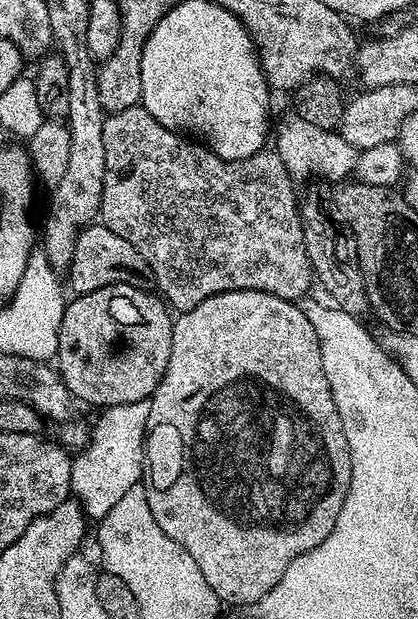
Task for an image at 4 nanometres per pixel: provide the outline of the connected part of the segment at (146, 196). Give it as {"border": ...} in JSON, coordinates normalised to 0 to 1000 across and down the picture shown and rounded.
{"border":[[[335,170],[311,173],[289,183],[258,183],[251,187],[249,229],[254,231],[254,279],[249,283],[239,349],[234,352],[237,362],[251,363],[263,373],[273,373],[273,380],[292,380],[292,386],[301,386],[301,393],[311,393],[313,397],[323,399],[340,410],[340,418],[349,418],[349,425],[359,425],[371,465],[378,468],[380,478],[414,501],[462,499],[474,496],[474,489],[483,489],[524,473],[589,470],[591,467],[665,477],[675,483],[708,489],[730,478],[725,473],[744,460],[751,460],[746,426],[737,423],[732,399],[722,386],[713,312],[699,307],[703,288],[691,283],[684,263],[675,263],[675,257],[658,244],[624,244],[598,250],[598,257],[579,257],[577,260],[536,260],[522,250],[512,250],[505,241],[481,237],[452,226],[447,220],[388,205]]]}

